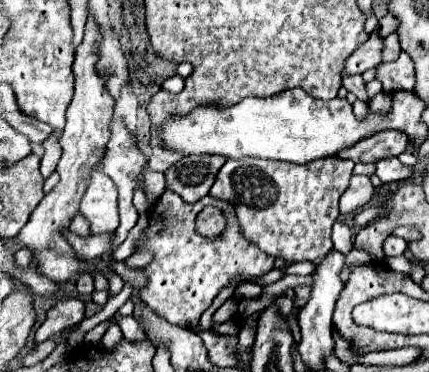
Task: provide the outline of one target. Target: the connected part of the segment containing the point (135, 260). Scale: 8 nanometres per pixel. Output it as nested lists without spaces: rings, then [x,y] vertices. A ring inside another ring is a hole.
[[[151,251],[136,252],[125,260],[129,267],[142,268],[148,265],[153,260],[153,253]]]

